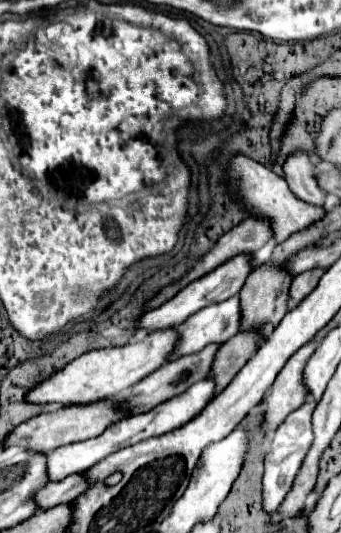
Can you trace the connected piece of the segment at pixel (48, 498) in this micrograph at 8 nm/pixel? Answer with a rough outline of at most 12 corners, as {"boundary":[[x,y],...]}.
{"boundary":[[80,473],[36,491],[38,511],[74,501],[88,487]]}

